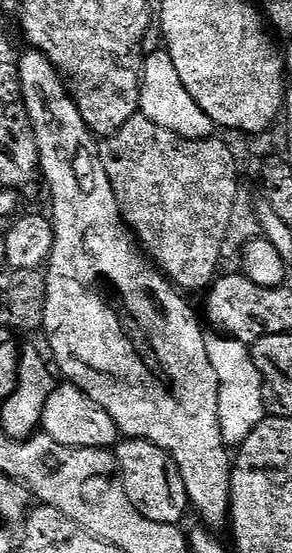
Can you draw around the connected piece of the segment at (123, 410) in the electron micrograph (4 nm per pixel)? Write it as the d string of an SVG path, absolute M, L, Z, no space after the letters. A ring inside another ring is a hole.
M33 51L23 52L18 58L18 81L22 85L22 98L28 111L28 119L32 119L32 127L36 135L38 144L38 163L41 176L46 177L50 184L50 201L54 204L52 220L54 223L54 246L48 264L45 266L46 274L46 298L44 299L44 321L41 332L46 333L46 341L50 344L49 356L58 360L58 365L62 368L62 373L69 384L76 386L92 403L104 407L108 415L116 423L119 434L123 438L139 437L142 441L156 443L168 456L174 460L180 475L184 479L186 488L187 502L203 517L205 524L210 527L214 525L226 525L230 520L230 471L232 468L232 453L224 443L220 435L220 403L218 402L218 380L216 371L212 368L212 363L208 363L208 351L206 350L207 334L202 333L198 326L198 321L194 318L194 313L190 310L190 305L185 301L183 294L175 286L171 285L161 272L156 268L153 261L146 256L140 248L139 242L133 233L130 232L129 225L122 218L120 207L116 203L116 195L112 191L112 183L108 179L108 171L104 171L104 163L98 154L99 142L96 140L90 128L84 123L76 103L70 98L66 84L63 83L61 75L56 71L56 67L42 53Z

